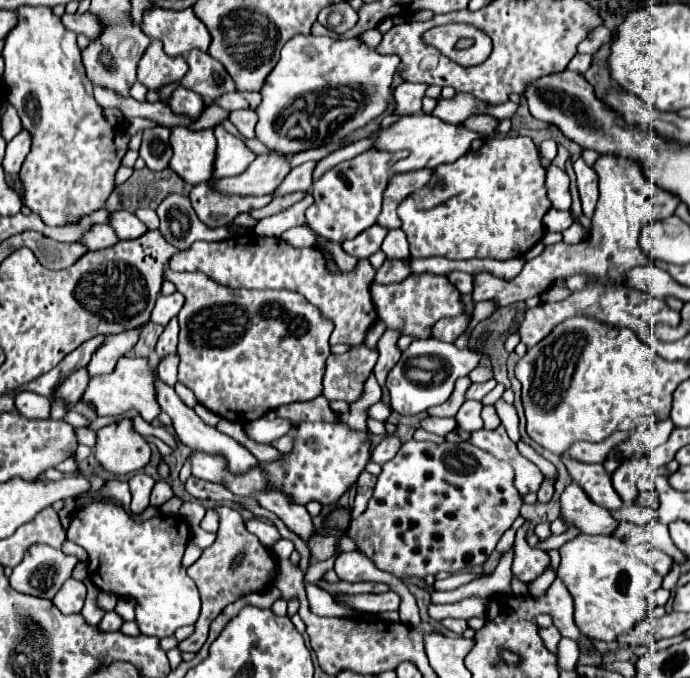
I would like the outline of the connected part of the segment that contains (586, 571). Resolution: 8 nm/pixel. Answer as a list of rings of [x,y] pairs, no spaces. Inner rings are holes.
[[[576,535],[574,539],[566,541],[560,547],[560,567],[558,567],[558,577],[566,583],[570,595],[574,597],[576,605],[576,621],[578,627],[584,635],[600,641],[616,641],[620,635],[626,631],[634,629],[642,619],[648,617],[650,611],[650,597],[654,595],[656,589],[662,587],[662,575],[636,559],[634,555],[626,553],[626,543],[614,535]]]

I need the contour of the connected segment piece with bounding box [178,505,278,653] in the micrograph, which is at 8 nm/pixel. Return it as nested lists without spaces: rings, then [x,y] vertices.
[[[216,505],[210,507],[218,513],[220,517],[220,529],[218,529],[218,537],[210,547],[204,549],[202,557],[200,557],[194,565],[188,567],[188,573],[192,575],[194,583],[201,597],[200,619],[196,621],[196,631],[178,643],[180,651],[198,651],[204,641],[208,639],[208,627],[210,623],[218,617],[218,613],[232,601],[240,599],[240,595],[246,593],[260,593],[266,591],[266,587],[270,587],[270,583],[276,581],[276,571],[278,571],[278,563],[276,557],[272,557],[272,551],[264,547],[256,535],[248,532],[242,515],[232,509],[232,507],[224,507],[224,505]]]

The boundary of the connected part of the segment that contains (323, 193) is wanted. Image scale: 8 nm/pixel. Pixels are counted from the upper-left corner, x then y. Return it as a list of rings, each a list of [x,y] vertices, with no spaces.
[[[364,151],[354,159],[338,163],[334,169],[326,171],[322,179],[312,185],[314,203],[306,211],[308,225],[328,241],[342,243],[354,239],[358,233],[376,223],[378,211],[382,207],[382,191],[390,179],[390,155],[380,151]]]

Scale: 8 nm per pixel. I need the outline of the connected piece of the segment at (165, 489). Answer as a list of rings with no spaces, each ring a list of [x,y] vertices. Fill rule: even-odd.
[[[156,481],[154,489],[152,489],[152,495],[150,495],[150,503],[152,503],[154,507],[158,507],[158,505],[166,503],[172,495],[174,495],[174,493],[172,493],[172,487],[170,487],[166,481]]]

